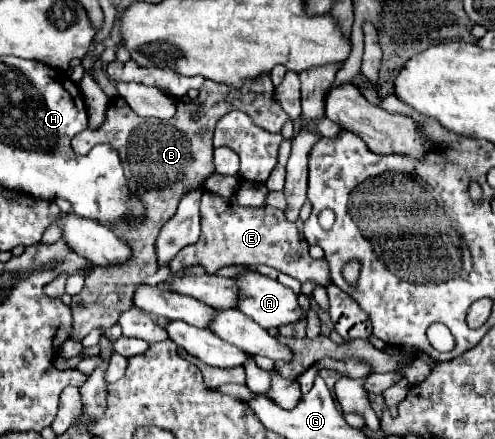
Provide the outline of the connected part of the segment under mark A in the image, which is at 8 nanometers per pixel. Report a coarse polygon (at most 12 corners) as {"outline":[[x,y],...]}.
{"outline":[[246,272],[236,278],[238,310],[262,328],[304,318],[298,296]]}

